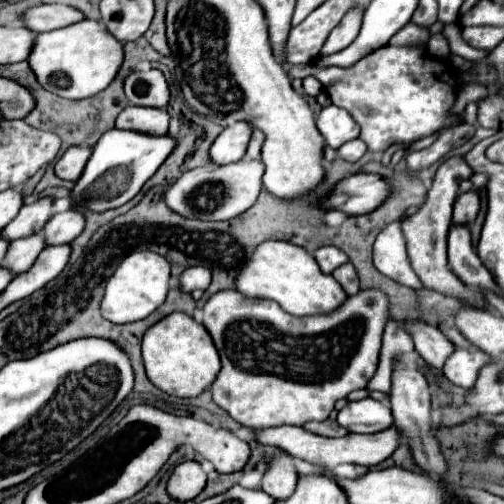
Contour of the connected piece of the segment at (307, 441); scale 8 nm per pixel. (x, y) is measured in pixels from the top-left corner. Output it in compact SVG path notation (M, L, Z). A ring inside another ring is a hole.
M273 427L273 429L263 429L259 431L259 441L263 445L271 445L271 447L279 447L287 453L291 453L293 457L299 457L303 461L309 461L311 465L325 469L325 471L333 471L339 463L357 463L357 465L377 465L381 461L385 461L401 443L401 431L397 427L389 427L385 431L379 433L371 433L371 435L359 435L359 433L349 433L345 437L321 437L315 433L307 433L303 427Z

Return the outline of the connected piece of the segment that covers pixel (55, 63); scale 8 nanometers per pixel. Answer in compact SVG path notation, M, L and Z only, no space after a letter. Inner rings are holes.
M83 19L57 31L39 33L27 61L47 91L65 99L87 99L101 93L117 77L123 59L123 43L117 41L101 21Z

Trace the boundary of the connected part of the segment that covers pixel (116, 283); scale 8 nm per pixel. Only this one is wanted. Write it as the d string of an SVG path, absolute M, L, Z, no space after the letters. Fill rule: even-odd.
M133 251L127 255L117 271L111 275L105 287L105 297L101 301L101 313L113 323L133 323L151 315L167 297L169 291L169 261L153 251Z

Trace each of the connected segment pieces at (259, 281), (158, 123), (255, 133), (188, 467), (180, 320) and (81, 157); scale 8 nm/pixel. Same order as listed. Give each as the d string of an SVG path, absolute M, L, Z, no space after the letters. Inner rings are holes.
M265 241L257 253L253 253L253 261L241 269L237 275L237 291L247 297L267 297L281 305L283 311L291 315L327 315L339 309L347 301L347 293L335 281L333 275L327 275L319 269L317 261L305 249L287 243L287 241Z
M125 107L117 121L115 127L123 131L137 131L137 133L147 133L147 135L165 135L169 125L169 113L161 109L145 109L145 107Z
M253 129L245 155L251 157L251 159L255 159L255 157L259 157L259 153L261 153L261 131L259 129Z
M185 461L177 465L169 477L167 493L175 501L193 501L205 487L207 475L203 473L201 465L197 461Z
M171 313L147 329L143 337L143 361L149 381L175 397L197 397L213 385L221 371L219 353L209 331L187 313Z
M69 147L55 163L55 175L65 181L75 181L89 159L89 147Z

